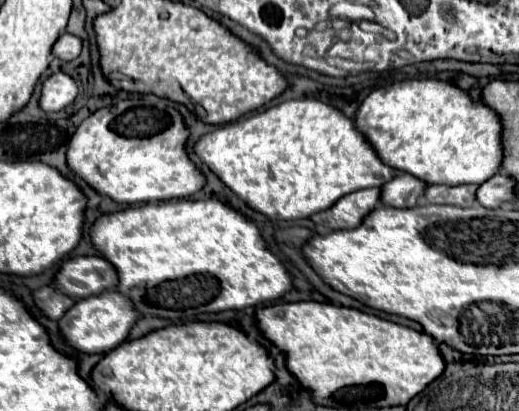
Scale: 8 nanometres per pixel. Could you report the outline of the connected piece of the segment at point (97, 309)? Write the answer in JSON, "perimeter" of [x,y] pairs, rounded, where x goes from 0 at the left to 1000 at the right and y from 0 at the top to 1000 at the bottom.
{"perimeter":[[[208,706],[193,720],[150,730],[139,745],[139,754],[131,754],[112,779],[112,798],[116,798],[119,827],[146,856],[204,861],[220,847],[227,847],[247,822],[247,808],[258,793],[262,774],[266,774],[266,764],[262,764],[262,754],[254,754],[254,735],[247,735],[247,725],[235,725],[235,715]]]}

